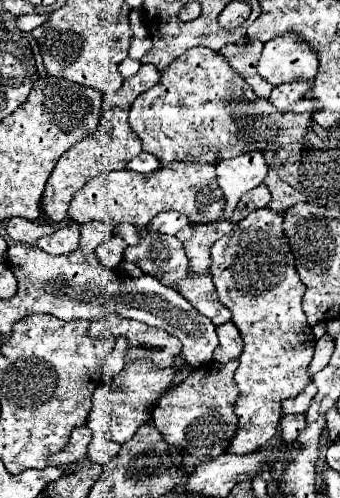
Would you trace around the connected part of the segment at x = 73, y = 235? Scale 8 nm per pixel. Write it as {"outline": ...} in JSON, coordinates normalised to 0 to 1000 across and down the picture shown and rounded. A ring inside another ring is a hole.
{"outline":[[[206,444],[188,460],[153,468],[141,476],[124,476],[112,484],[112,496],[147,512],[188,512],[188,508],[212,508],[218,500],[229,500],[229,480],[235,480],[229,448]]]}

